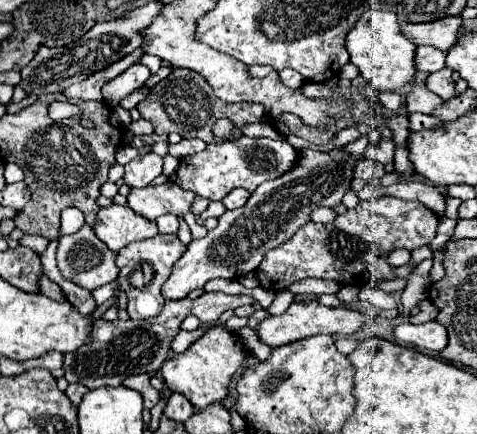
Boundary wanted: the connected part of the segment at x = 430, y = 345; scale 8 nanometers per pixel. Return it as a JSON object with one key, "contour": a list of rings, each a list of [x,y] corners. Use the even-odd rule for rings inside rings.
{"contour":[[[404,322],[394,328],[394,336],[398,344],[404,344],[424,354],[438,354],[448,344],[446,330],[438,322],[426,322],[420,326]]]}

